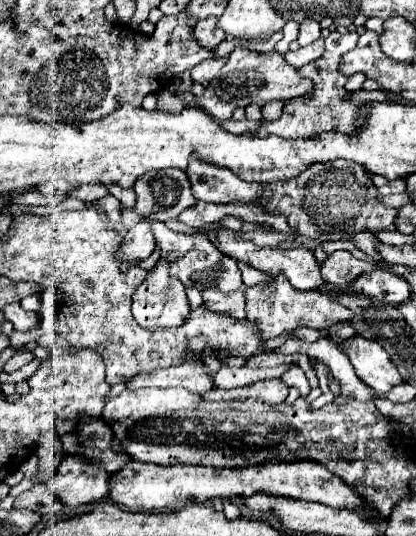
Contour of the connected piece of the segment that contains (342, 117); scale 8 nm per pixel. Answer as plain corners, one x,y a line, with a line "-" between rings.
336,30
330,32
330,36
326,38
326,52
318,62
310,62
306,66
302,66
298,72
306,78
314,80
314,92
308,96
300,96
294,100
288,100
282,118
274,120
274,122
262,122
260,130
256,132
258,136
268,136
268,134
278,134
282,138
304,138
304,136
314,136
320,134
322,130
358,130
358,106
352,106
352,102
344,100
344,82
348,80
344,74
338,74
338,58
346,52
352,50
356,46
358,34
356,32
348,32
348,34
340,34

